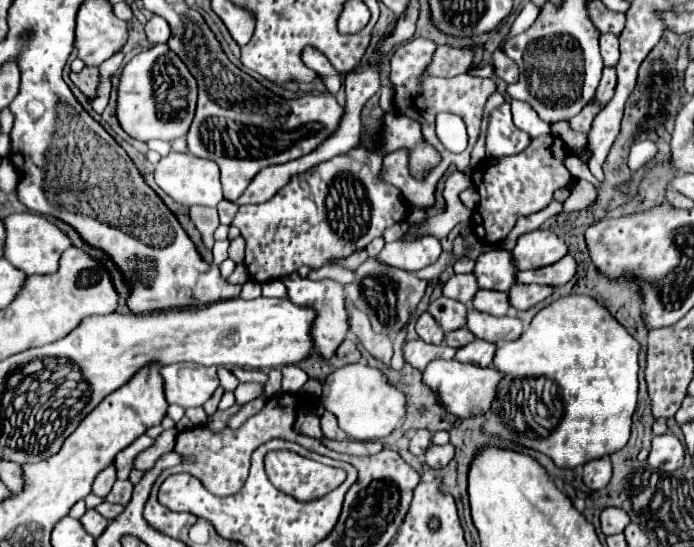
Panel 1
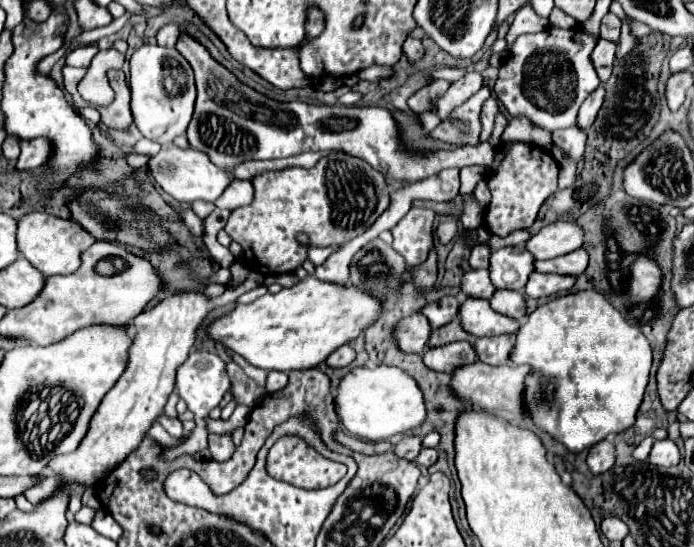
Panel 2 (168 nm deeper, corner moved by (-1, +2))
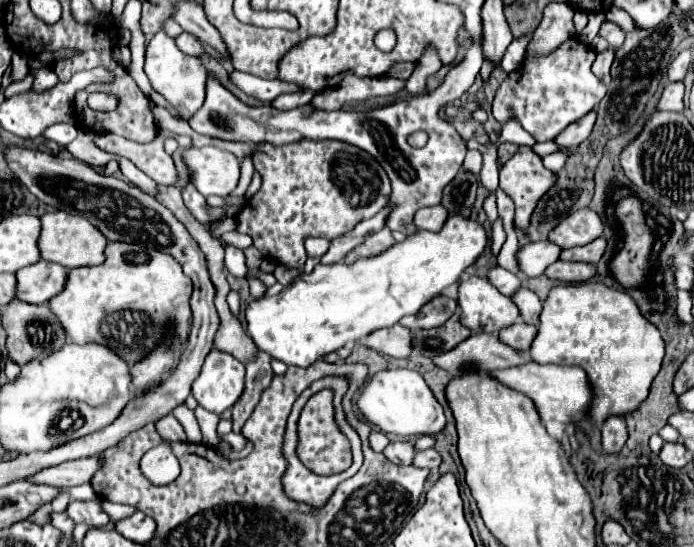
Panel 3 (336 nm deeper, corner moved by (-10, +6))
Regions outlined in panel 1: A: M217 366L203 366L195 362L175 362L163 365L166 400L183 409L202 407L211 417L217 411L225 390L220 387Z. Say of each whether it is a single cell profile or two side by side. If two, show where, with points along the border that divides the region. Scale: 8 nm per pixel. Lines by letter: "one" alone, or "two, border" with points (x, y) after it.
A: two, border (219, 387), (211, 397), (201, 406)

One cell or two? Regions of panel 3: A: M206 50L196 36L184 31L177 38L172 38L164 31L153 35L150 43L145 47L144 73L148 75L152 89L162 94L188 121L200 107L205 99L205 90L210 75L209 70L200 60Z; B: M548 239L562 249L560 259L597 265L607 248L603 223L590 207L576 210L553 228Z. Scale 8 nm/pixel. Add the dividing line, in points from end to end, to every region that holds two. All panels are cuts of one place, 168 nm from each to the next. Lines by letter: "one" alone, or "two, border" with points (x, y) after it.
A: two, border (175, 39), (175, 43), (183, 51), (198, 57)
B: two, border (602, 236), (600, 235), (583, 245), (563, 249)

